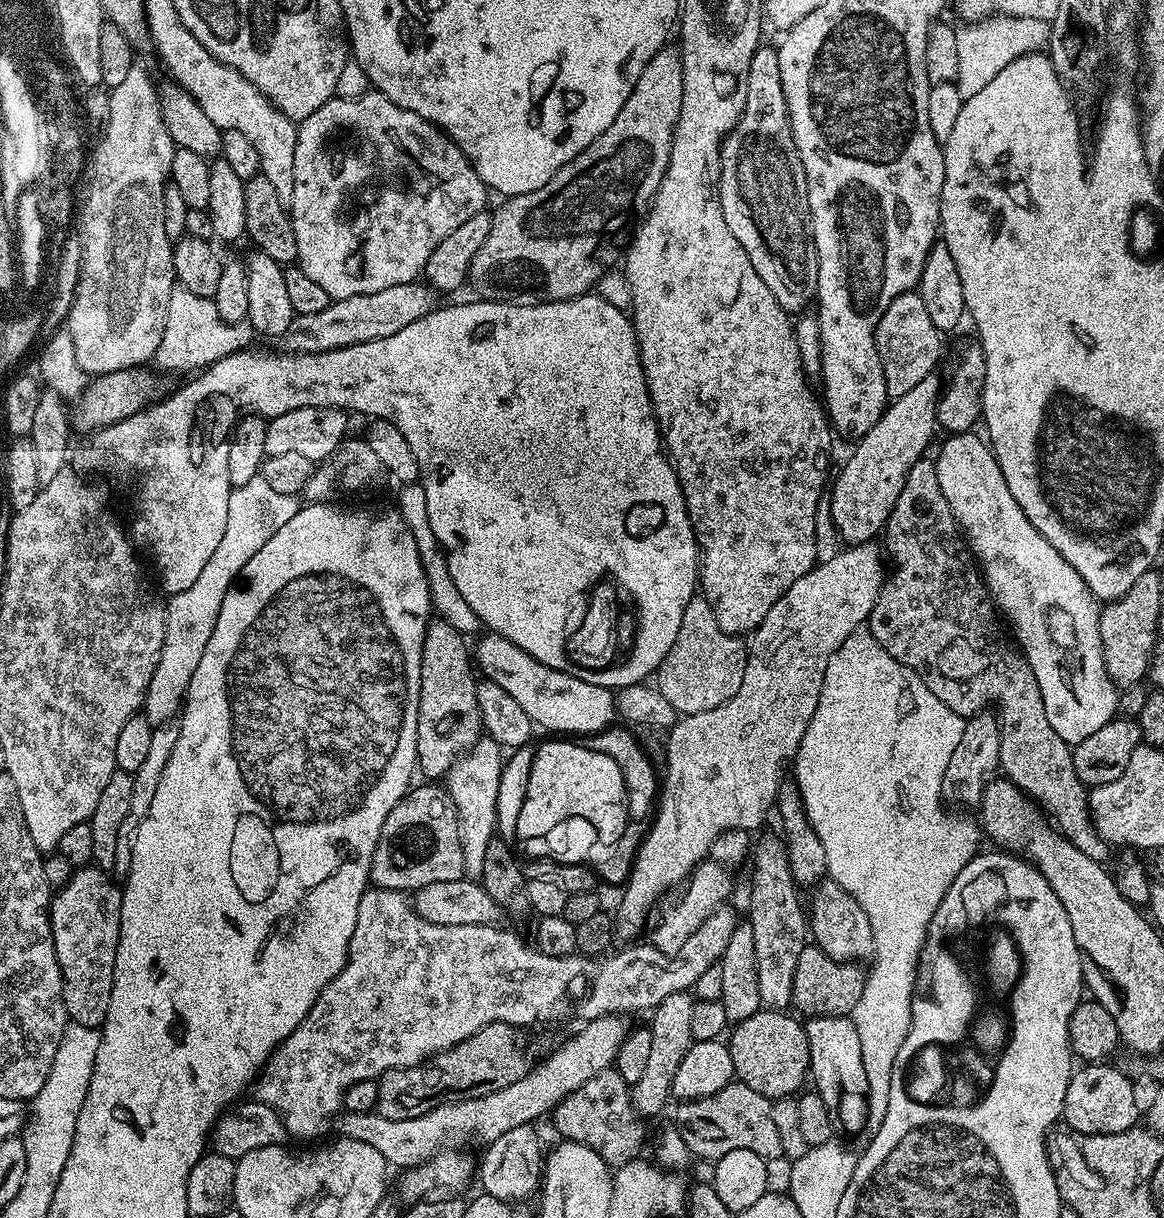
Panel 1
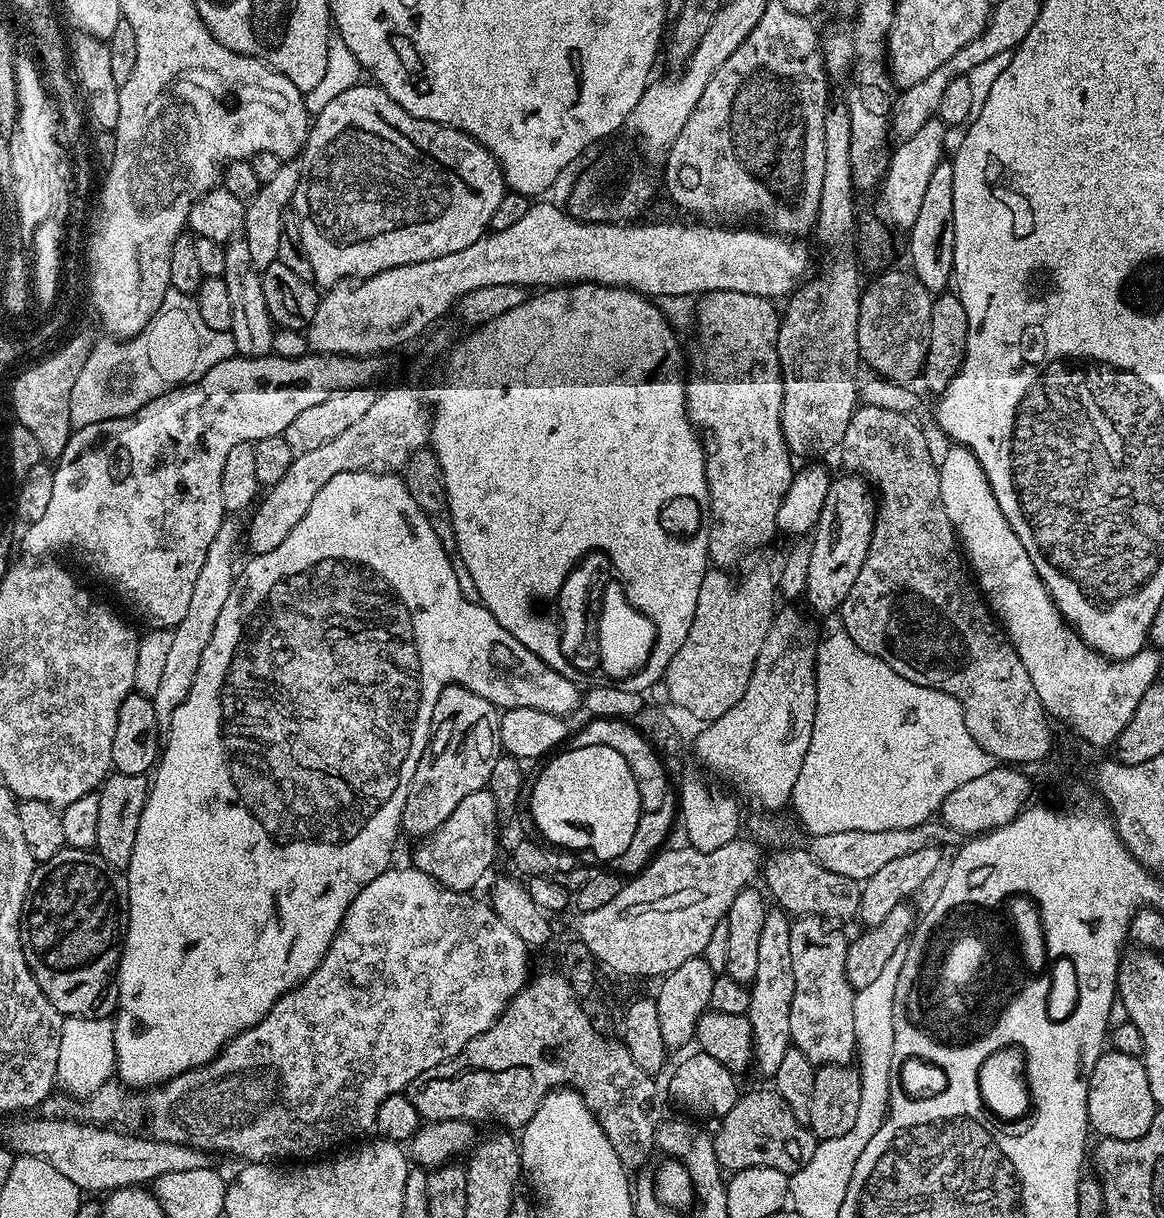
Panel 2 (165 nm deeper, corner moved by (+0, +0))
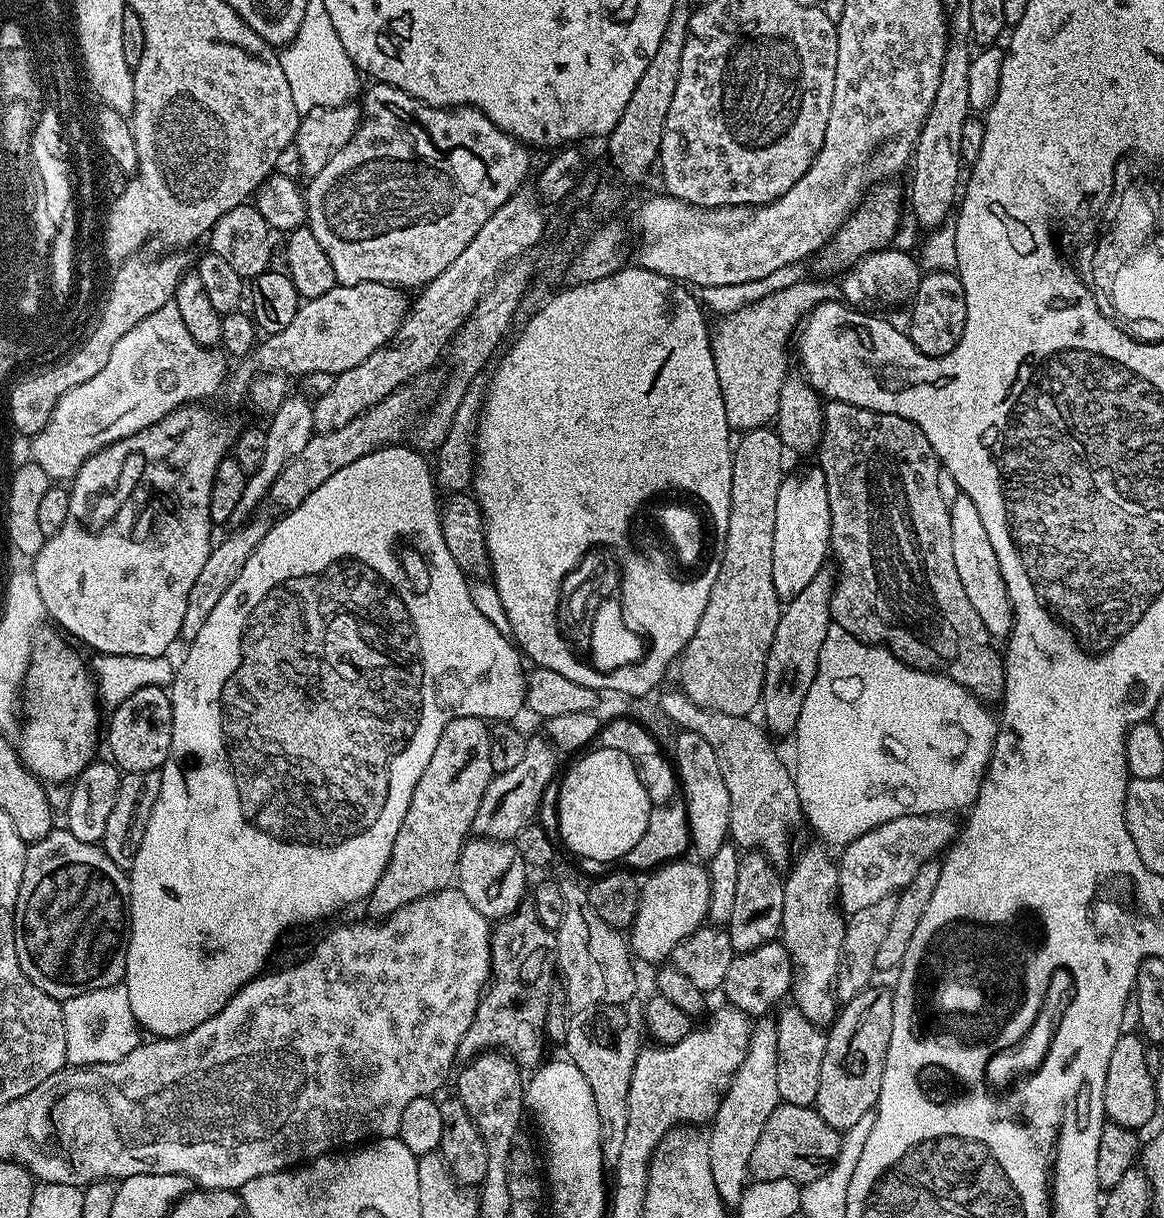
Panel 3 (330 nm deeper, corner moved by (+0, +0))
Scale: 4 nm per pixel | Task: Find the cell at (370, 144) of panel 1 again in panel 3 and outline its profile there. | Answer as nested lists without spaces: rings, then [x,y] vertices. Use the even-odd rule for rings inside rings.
[[[376,82],[371,86],[373,88],[368,93],[363,93],[364,100],[362,96],[362,115],[354,138],[350,138],[350,142],[346,142],[346,146],[342,146],[342,150],[338,150],[338,154],[334,154],[334,158],[330,158],[330,162],[326,162],[326,166],[322,166],[322,170],[318,170],[318,174],[307,181],[306,227],[314,234],[314,238],[318,238],[322,250],[326,250],[326,258],[330,258],[330,266],[334,266],[337,285],[382,282],[405,290],[419,290],[438,278],[438,274],[442,274],[442,270],[446,270],[446,266],[450,266],[450,262],[454,262],[454,258],[458,258],[458,254],[462,254],[462,250],[470,246],[474,234],[482,230],[486,218],[490,218],[490,214],[494,214],[498,206],[502,206],[516,192],[521,191],[523,184],[520,183],[528,176],[529,149],[498,126],[494,126],[494,122],[490,122],[490,118],[486,118],[486,114],[476,108],[435,108],[389,84]]]

